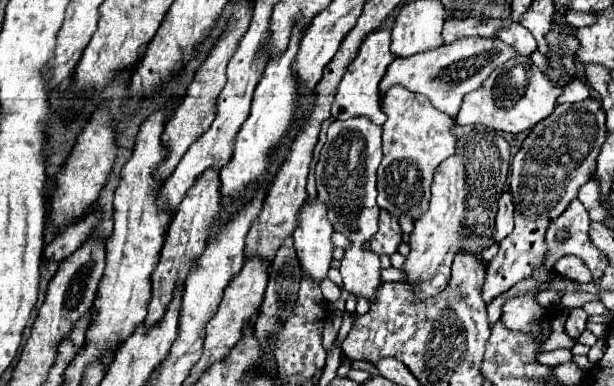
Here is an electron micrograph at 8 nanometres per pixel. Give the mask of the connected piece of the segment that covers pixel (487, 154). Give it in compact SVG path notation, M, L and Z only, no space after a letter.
M455 125L455 135L457 151L435 171L429 209L415 221L409 239L411 253L405 259L403 273L413 289L415 301L425 301L447 287L451 263L457 253L467 251L479 255L495 229L495 205L507 185L511 149L501 133L495 133L485 125Z

